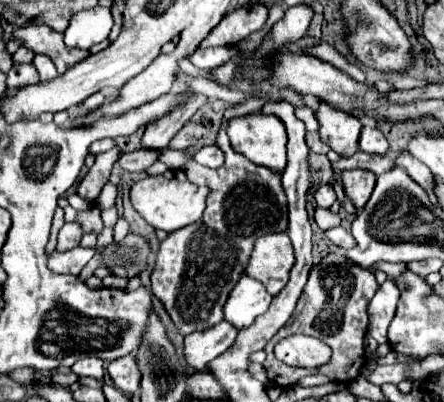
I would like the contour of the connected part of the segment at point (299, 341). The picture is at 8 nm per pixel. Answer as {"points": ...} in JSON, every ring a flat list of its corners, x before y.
{"points":[[304,334,280,340,274,348,274,354,288,366,300,368,320,368,330,360,330,348,322,340]]}

